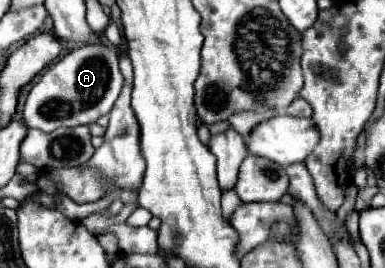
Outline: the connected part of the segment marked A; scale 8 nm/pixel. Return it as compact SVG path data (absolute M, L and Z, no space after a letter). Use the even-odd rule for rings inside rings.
M112 44L78 46L70 54L62 56L32 86L24 106L24 120L30 128L44 132L52 132L60 126L72 128L80 124L92 124L100 116L110 114L120 94L122 80L124 78L118 70L118 50Z

